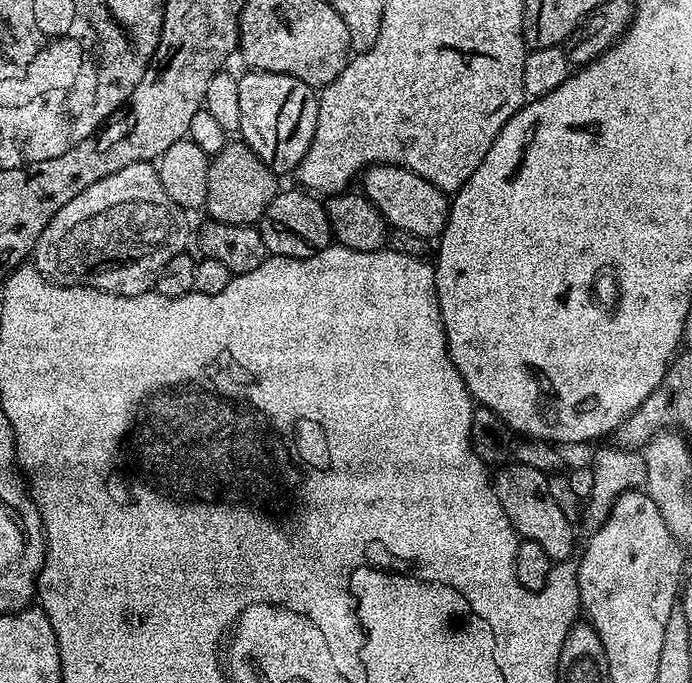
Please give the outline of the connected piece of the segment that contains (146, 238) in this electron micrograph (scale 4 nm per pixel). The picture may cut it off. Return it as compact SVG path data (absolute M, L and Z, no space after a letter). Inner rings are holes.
M155 163L122 166L122 170L106 174L106 178L94 182L94 186L86 186L78 198L70 198L70 202L50 218L36 243L34 266L53 284L97 288L115 296L140 296L153 291L160 268L188 248L188 216L189 213L166 194Z

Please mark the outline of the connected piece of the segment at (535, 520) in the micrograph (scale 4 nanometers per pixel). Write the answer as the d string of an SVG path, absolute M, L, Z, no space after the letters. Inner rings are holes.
M508 462L495 469L494 483L498 502L502 510L506 510L506 518L510 518L517 537L538 542L538 546L542 546L542 550L546 550L546 554L554 562L569 559L573 555L572 547L576 544L572 537L573 521L568 520L558 502L554 502L545 473L525 464Z

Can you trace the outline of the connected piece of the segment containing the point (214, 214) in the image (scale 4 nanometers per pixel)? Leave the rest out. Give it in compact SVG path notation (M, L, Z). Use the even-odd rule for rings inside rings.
M243 141L225 144L218 155L211 157L208 165L207 202L205 211L216 221L230 225L257 223L278 193L277 173L271 172L261 159Z

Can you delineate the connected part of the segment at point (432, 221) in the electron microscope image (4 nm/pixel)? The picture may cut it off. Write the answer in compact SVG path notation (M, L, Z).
M374 164L363 173L363 195L374 205L392 228L418 234L423 240L431 241L439 237L448 221L450 200L439 188L435 188L426 178L396 164Z

